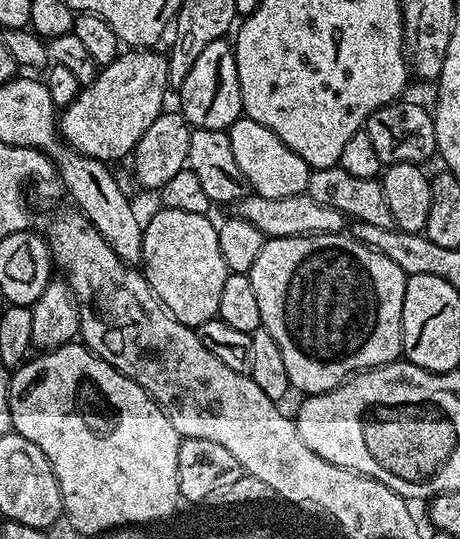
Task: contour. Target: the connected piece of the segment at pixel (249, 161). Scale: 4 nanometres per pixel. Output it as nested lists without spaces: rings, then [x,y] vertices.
[[[241,115],[226,131],[230,138],[230,150],[234,150],[234,158],[255,195],[262,198],[294,198],[307,193],[308,164],[302,162],[302,158],[298,158],[298,154],[294,154],[294,150],[290,150],[278,134],[274,134],[274,130]]]

